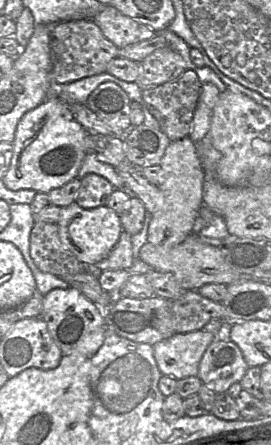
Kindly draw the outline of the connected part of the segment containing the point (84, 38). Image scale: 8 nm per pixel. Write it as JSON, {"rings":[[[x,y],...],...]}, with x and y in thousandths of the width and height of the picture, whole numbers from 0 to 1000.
{"rings":[[[339,43],[229,47],[192,58],[185,128],[192,180],[247,189],[314,173],[391,162],[399,142],[435,128],[435,112]]]}

